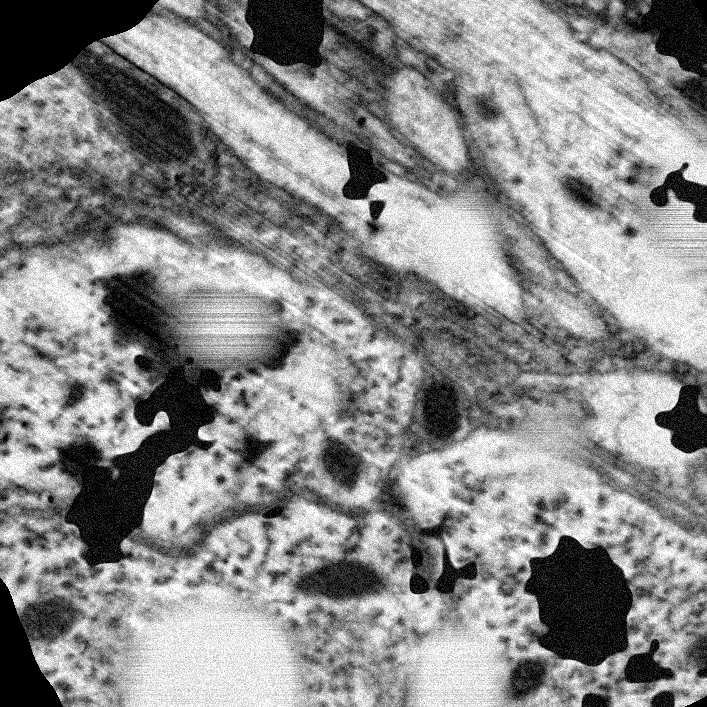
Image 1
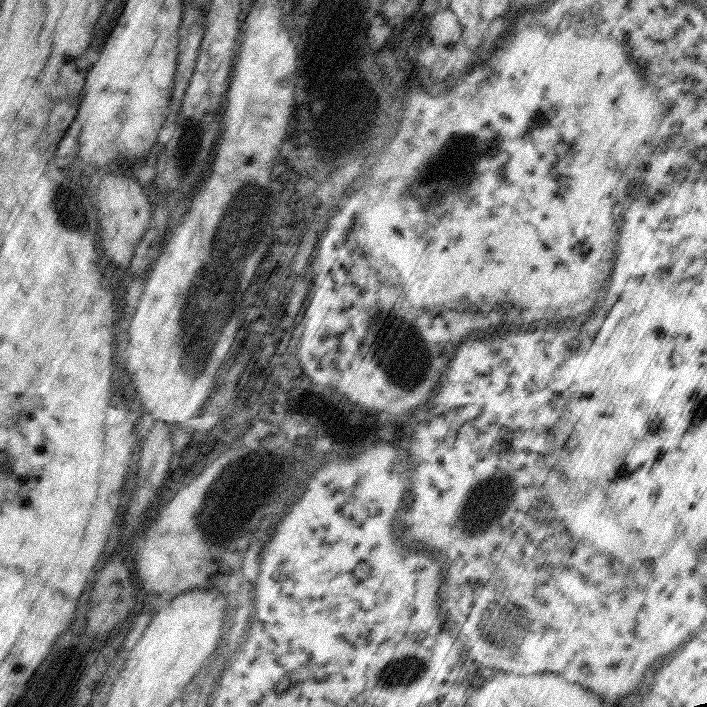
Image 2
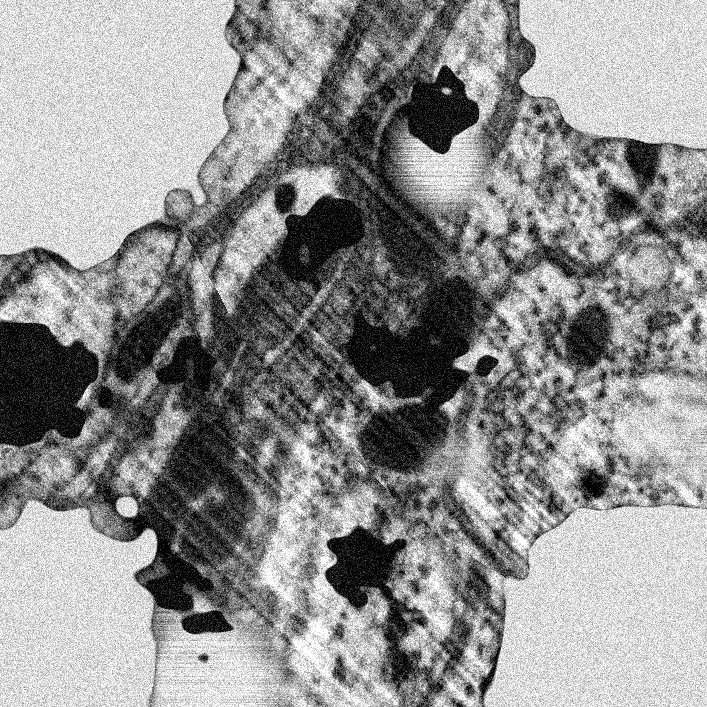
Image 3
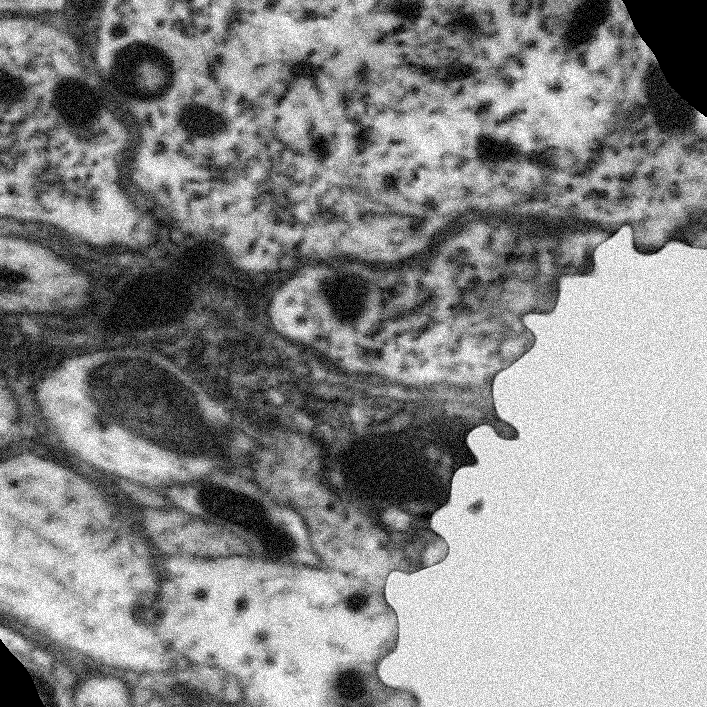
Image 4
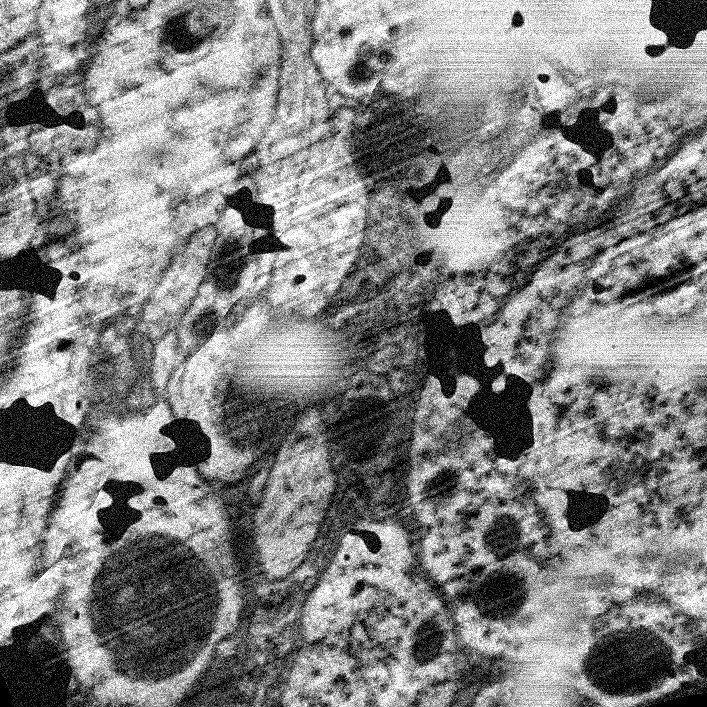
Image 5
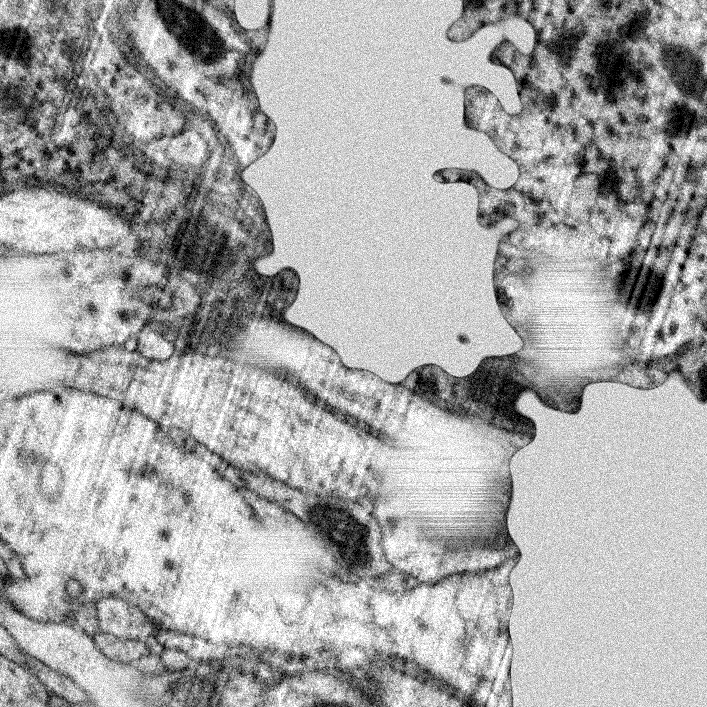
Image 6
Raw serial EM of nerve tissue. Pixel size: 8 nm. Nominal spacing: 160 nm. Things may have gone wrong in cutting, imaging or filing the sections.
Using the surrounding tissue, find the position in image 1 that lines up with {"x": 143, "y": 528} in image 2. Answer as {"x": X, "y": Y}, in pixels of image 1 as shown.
{"x": 662, "y": 384}

